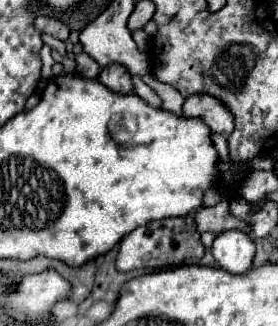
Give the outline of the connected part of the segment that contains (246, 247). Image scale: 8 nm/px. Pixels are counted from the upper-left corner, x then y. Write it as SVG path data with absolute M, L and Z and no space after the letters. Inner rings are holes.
M231 229L215 237L211 253L215 257L215 263L221 269L239 275L251 269L253 255L255 255L255 243L247 233Z

